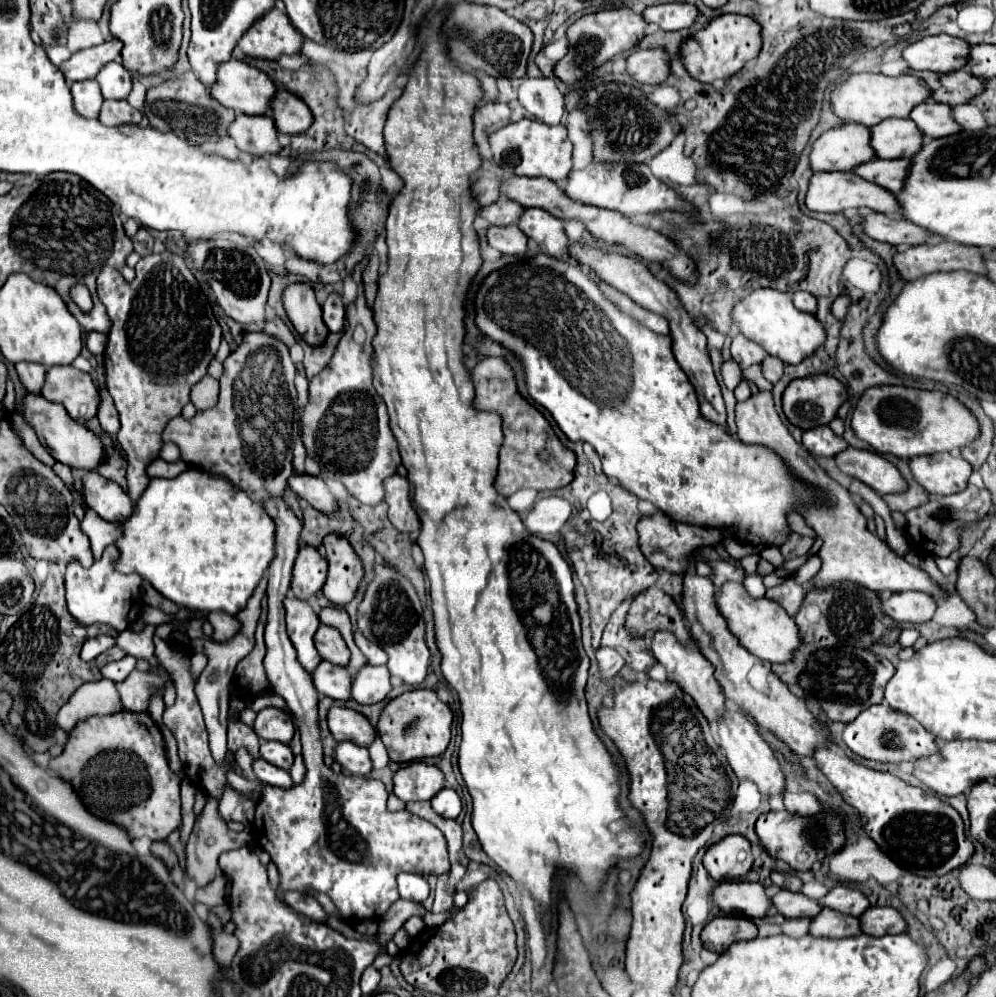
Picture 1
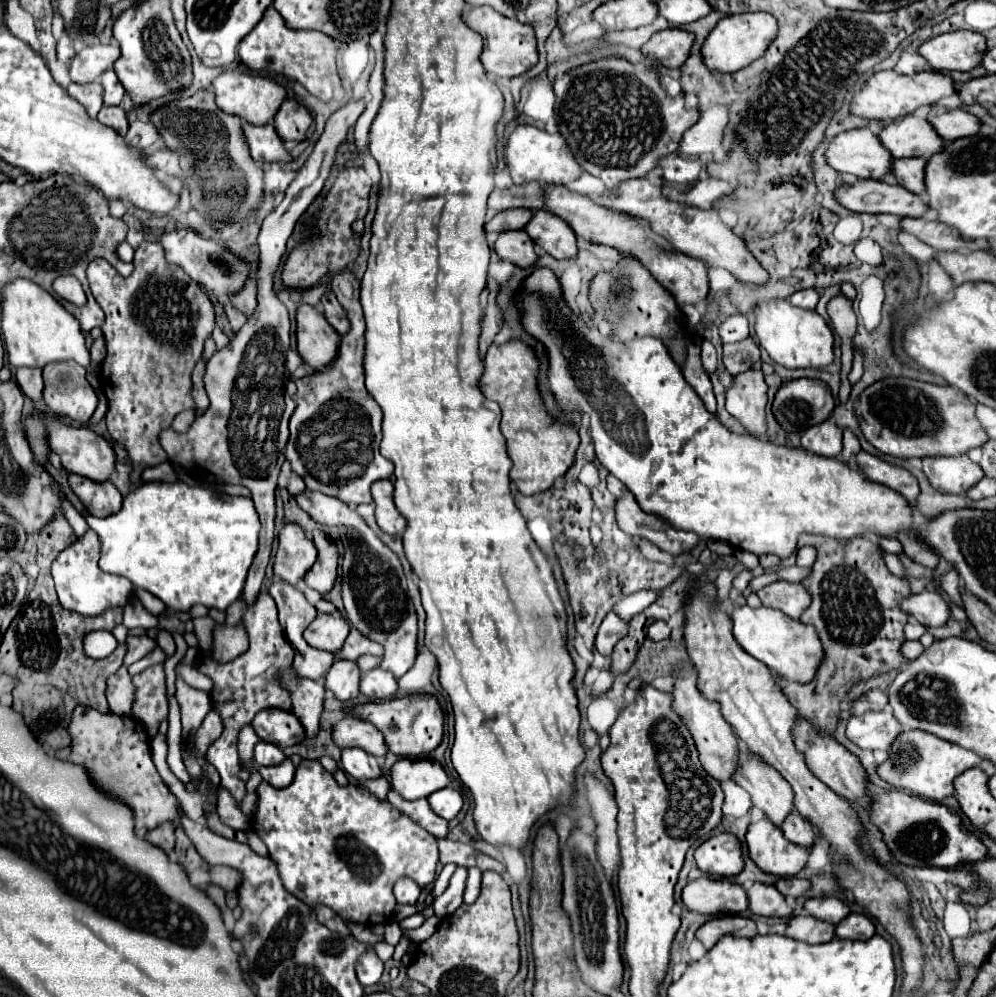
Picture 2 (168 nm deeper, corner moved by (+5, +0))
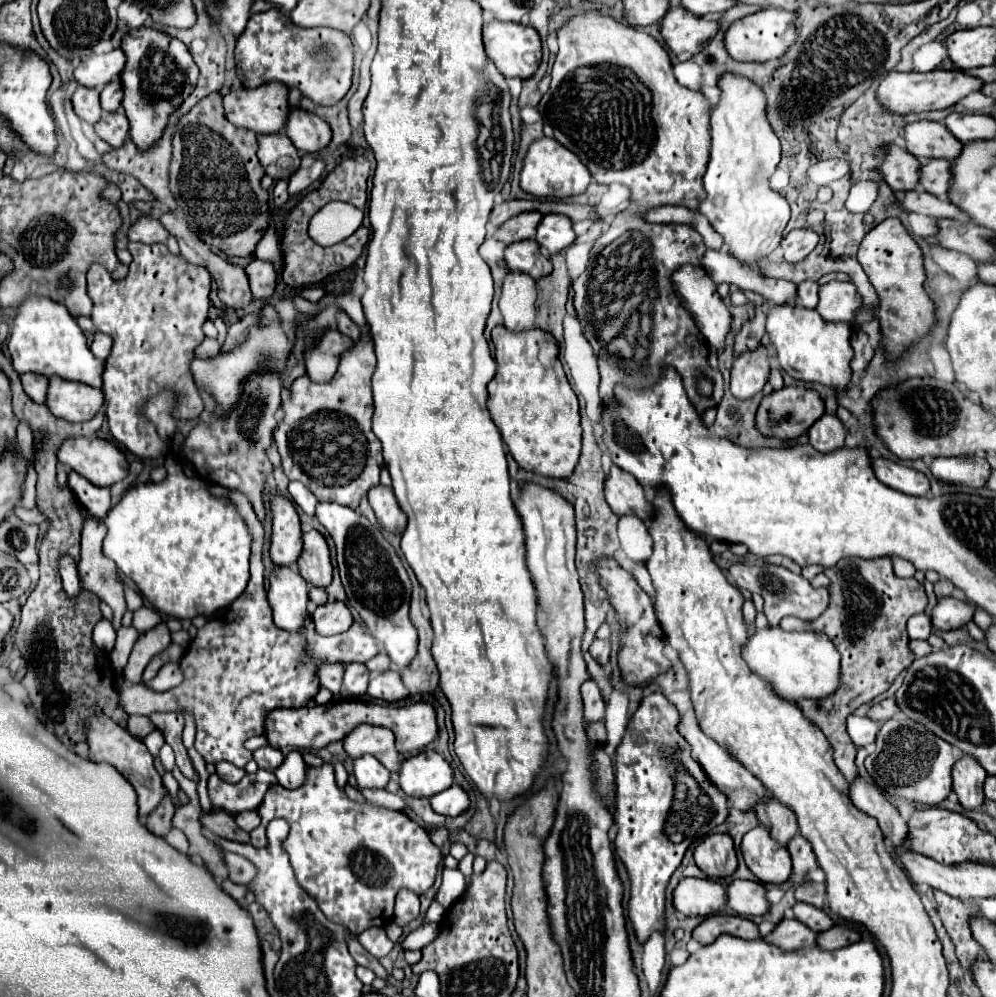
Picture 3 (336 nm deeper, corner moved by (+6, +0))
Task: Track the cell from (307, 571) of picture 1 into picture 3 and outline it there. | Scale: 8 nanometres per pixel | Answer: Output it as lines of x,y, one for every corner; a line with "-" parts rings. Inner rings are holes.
280,492
270,494
272,544
270,558
276,566
296,566
302,552
302,530
296,506

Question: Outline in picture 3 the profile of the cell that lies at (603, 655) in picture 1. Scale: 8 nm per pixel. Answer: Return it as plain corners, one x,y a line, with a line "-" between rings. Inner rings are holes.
594,680
582,684
582,700
584,700
584,722
592,724
604,718
604,700

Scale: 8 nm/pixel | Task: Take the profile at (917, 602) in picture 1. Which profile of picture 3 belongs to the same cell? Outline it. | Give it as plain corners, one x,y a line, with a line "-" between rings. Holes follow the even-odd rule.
942,598
932,610
932,624
940,630
958,630
972,620
974,610
974,604
960,602
956,598

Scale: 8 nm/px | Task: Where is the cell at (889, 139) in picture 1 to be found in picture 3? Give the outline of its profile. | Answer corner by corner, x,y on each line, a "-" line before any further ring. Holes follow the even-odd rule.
912,122
906,128
906,142
908,152
916,158
930,160
930,158
946,158
954,160
962,154
962,142
958,142
950,130
940,122

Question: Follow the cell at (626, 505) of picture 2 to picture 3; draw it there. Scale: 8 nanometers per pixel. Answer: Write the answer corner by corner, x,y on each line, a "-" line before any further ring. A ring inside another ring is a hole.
618,466
610,468
610,474
606,476
604,482
604,492
606,492
606,502
608,506
618,514
634,514
642,520
650,520
654,514
652,504
646,500
644,488
638,484
638,480
624,472

